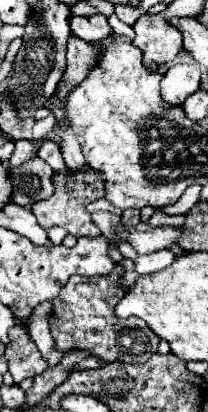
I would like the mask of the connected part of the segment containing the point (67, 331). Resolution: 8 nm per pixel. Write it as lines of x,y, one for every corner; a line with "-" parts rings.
116,265
110,275
94,279
82,279
80,275
74,275
74,279
70,279
66,287
62,287
58,299
54,299
52,303
52,313
48,317
58,351
64,353
68,349
86,349
106,363
144,363
146,359
150,359
150,355
156,353
160,337
150,331
146,321
138,317
120,319
114,315
116,303
126,295
126,287
120,285
122,275
124,267

